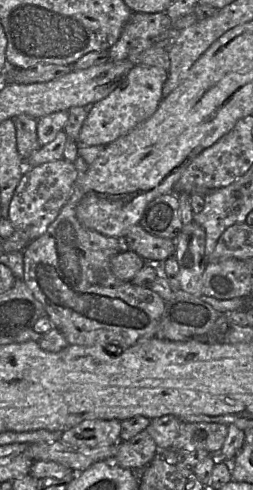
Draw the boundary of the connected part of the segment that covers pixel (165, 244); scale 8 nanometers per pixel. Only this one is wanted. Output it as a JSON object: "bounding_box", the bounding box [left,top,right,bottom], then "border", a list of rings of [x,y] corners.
{"bounding_box":[124,224,175,264],"border":[[[139,224],[132,226],[124,237],[128,249],[141,256],[146,262],[162,264],[170,256],[175,256],[175,240],[154,236],[145,231]]]}

